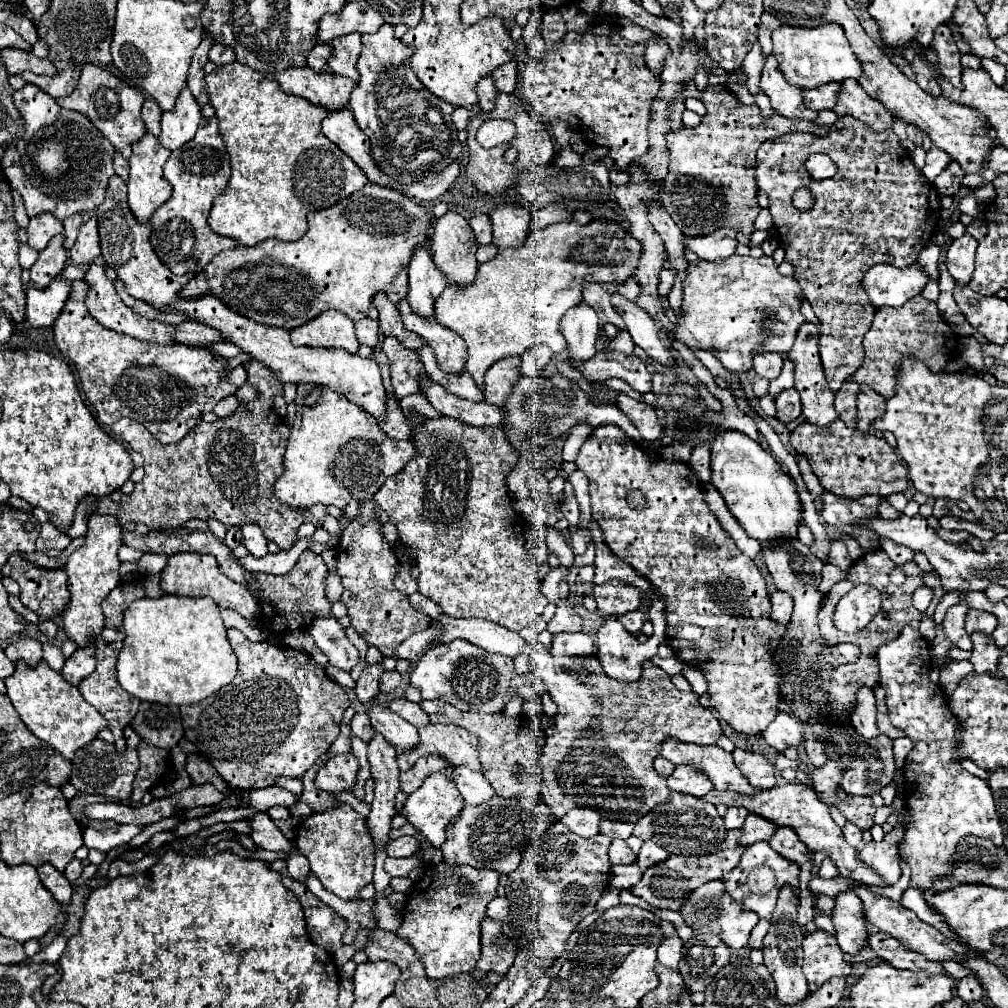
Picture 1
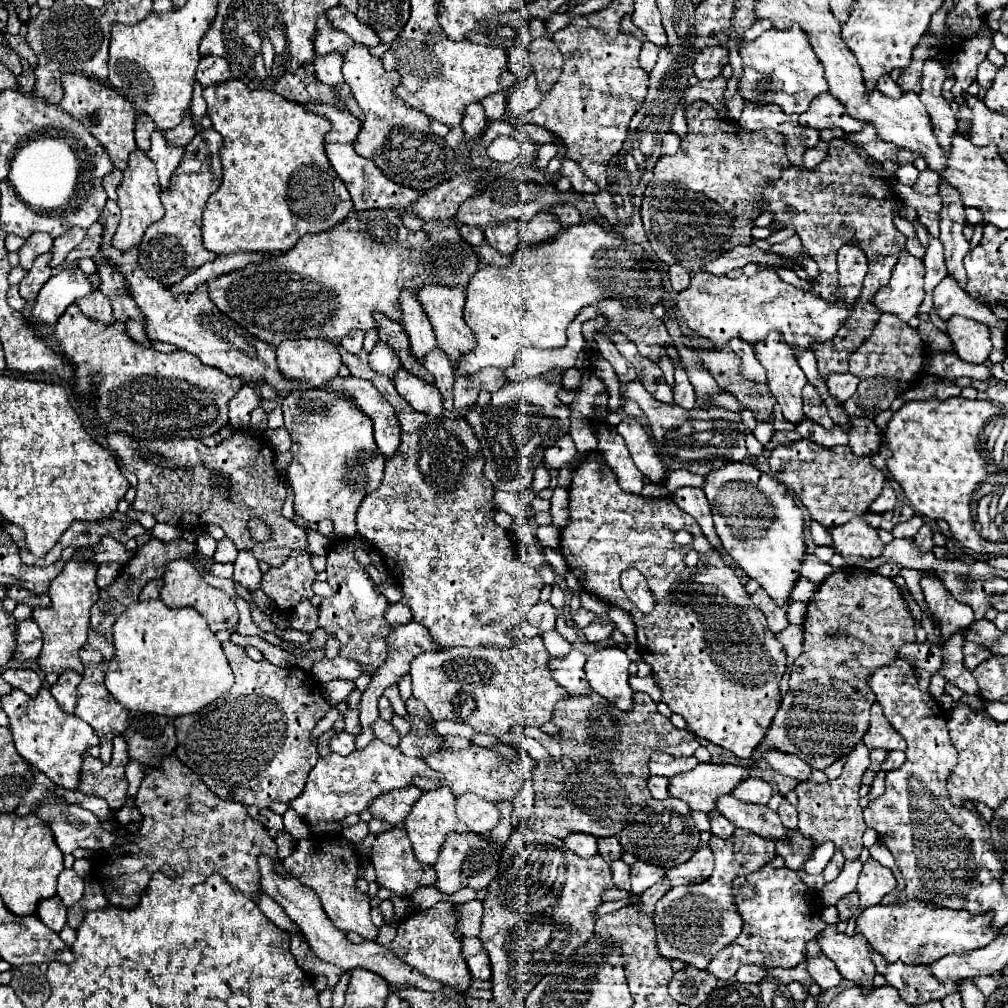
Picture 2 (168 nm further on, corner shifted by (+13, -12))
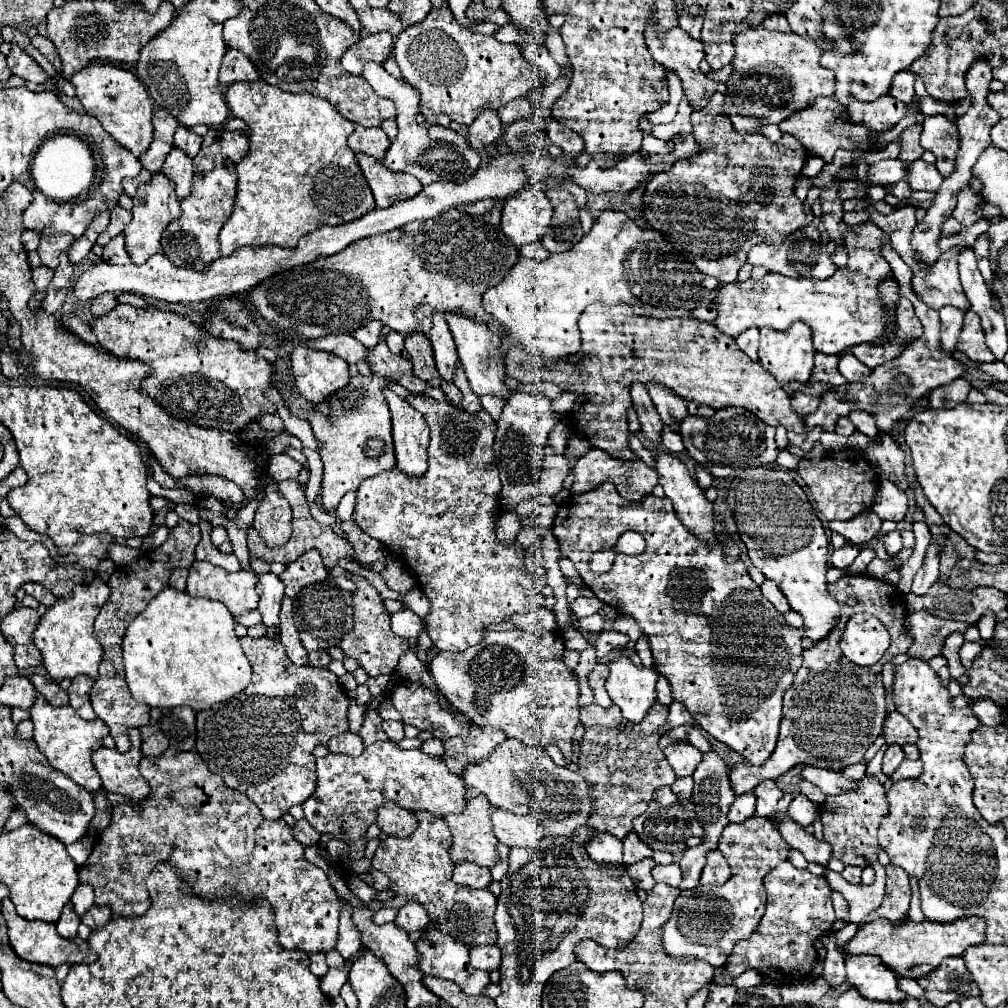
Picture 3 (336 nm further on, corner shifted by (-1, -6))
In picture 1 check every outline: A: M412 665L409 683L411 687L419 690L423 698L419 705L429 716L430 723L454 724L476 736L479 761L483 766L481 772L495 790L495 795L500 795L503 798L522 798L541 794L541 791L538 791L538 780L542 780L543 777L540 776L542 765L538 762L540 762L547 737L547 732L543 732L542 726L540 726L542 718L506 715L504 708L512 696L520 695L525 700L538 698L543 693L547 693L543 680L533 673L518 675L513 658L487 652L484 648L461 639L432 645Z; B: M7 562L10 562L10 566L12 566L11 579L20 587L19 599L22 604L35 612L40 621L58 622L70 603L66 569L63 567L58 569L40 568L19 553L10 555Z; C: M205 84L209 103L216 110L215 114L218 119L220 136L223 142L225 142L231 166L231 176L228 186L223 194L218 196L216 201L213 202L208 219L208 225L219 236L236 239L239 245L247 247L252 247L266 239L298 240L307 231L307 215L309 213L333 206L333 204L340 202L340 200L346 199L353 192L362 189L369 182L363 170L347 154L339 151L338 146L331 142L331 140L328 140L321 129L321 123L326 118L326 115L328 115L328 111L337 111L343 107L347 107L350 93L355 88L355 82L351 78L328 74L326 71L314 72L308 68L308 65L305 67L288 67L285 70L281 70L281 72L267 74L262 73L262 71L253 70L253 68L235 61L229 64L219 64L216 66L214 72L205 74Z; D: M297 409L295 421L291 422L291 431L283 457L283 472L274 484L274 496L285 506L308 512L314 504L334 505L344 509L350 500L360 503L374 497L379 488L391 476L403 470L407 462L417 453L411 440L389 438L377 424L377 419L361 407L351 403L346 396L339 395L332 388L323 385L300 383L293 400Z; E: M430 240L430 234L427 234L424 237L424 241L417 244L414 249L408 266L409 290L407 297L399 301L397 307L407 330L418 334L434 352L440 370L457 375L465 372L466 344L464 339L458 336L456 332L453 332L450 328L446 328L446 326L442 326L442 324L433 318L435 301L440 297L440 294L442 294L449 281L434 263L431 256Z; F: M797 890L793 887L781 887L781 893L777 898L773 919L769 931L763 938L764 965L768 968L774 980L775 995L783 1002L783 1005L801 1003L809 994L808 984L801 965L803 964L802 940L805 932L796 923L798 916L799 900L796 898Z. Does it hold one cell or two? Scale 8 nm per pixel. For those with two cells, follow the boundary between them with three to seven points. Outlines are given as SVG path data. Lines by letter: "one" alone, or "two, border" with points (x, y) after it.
A: two, border (423, 699), (442, 699), (457, 709), (467, 711), (484, 713), (503, 711)
B: one
C: two, border (272, 74), (277, 83), (287, 93), (300, 95), (312, 103), (321, 105), (327, 111)
D: one
E: two, border (406, 298), (409, 305), (420, 315), (425, 318), (432, 317)
F: one

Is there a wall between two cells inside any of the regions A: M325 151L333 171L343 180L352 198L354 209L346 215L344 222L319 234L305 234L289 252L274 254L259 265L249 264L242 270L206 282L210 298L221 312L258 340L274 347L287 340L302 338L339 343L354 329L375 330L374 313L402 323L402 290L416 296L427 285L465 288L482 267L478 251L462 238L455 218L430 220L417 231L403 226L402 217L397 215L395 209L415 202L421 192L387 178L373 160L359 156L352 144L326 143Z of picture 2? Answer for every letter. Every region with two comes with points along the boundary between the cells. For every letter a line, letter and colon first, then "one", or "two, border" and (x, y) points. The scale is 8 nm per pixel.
A: two, border (354, 209), (392, 208), (394, 210)

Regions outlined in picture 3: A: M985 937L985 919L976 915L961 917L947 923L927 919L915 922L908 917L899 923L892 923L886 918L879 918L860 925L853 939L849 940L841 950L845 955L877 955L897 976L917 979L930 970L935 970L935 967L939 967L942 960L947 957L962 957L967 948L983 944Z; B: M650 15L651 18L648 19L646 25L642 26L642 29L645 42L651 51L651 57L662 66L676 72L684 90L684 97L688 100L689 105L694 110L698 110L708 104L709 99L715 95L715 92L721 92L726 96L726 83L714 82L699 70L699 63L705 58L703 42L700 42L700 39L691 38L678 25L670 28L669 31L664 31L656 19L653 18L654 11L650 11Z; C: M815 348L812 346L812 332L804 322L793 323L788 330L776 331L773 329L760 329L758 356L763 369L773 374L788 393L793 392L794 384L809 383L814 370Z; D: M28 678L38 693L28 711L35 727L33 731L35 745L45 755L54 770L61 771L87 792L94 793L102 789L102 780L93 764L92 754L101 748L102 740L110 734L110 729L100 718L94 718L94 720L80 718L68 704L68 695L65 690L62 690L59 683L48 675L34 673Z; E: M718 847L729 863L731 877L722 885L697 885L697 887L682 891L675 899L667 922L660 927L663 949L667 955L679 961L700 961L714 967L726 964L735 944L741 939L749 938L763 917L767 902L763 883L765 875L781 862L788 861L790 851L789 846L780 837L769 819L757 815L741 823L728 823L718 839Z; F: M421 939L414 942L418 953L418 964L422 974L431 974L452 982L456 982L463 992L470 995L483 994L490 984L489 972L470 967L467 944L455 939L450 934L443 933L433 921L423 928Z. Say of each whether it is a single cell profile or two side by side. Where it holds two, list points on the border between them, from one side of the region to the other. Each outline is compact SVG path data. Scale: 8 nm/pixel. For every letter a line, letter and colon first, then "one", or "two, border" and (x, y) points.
A: one
B: one
C: one
D: two, border (38, 694), (40, 693), (53, 705), (67, 704)
E: one
F: one

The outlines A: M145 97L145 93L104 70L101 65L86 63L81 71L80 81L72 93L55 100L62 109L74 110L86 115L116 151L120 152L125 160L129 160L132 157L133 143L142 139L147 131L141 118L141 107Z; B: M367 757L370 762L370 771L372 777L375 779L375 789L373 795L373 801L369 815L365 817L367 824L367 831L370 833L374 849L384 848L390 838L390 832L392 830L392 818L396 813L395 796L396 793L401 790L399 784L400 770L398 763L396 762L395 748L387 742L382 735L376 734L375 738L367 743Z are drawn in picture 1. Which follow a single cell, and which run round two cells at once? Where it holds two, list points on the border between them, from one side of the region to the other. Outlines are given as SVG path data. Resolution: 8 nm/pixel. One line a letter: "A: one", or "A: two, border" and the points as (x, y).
A: one
B: one

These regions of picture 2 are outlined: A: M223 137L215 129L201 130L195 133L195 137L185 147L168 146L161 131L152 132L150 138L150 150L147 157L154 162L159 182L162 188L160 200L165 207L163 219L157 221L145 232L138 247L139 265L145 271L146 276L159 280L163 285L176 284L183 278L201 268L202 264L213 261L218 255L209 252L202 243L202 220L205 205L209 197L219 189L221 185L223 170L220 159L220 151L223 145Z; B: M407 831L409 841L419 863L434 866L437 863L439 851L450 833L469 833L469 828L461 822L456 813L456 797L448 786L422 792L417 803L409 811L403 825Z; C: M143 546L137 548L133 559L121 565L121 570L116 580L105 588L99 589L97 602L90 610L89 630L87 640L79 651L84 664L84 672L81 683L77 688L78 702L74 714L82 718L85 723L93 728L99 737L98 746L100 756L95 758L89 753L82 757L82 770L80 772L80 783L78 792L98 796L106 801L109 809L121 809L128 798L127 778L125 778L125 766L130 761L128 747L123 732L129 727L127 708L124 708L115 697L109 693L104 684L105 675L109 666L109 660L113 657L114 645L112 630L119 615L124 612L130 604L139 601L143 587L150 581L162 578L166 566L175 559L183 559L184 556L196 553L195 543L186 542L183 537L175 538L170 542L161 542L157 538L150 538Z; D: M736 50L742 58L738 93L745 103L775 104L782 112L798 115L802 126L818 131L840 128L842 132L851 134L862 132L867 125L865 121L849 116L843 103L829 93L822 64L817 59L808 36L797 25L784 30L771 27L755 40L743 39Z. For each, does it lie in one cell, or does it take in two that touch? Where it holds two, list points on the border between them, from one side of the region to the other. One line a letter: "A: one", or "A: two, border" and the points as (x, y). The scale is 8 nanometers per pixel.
A: two, border (184, 147), (179, 163), (170, 177), (169, 185), (162, 189)
B: one
C: two, border (122, 735), (118, 735), (113, 740), (111, 756), (107, 762), (98, 757)
D: two, border (828, 91), (819, 94), (798, 115)

